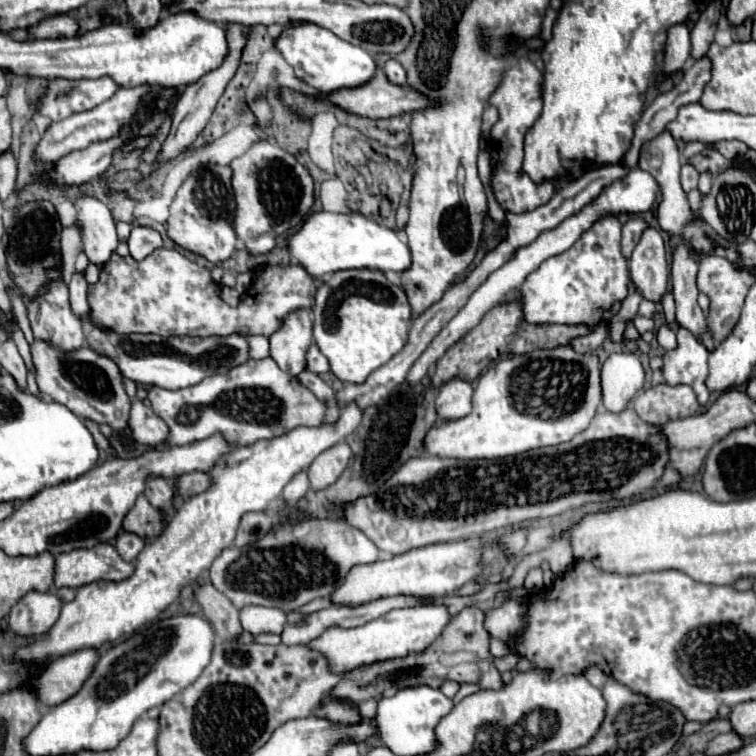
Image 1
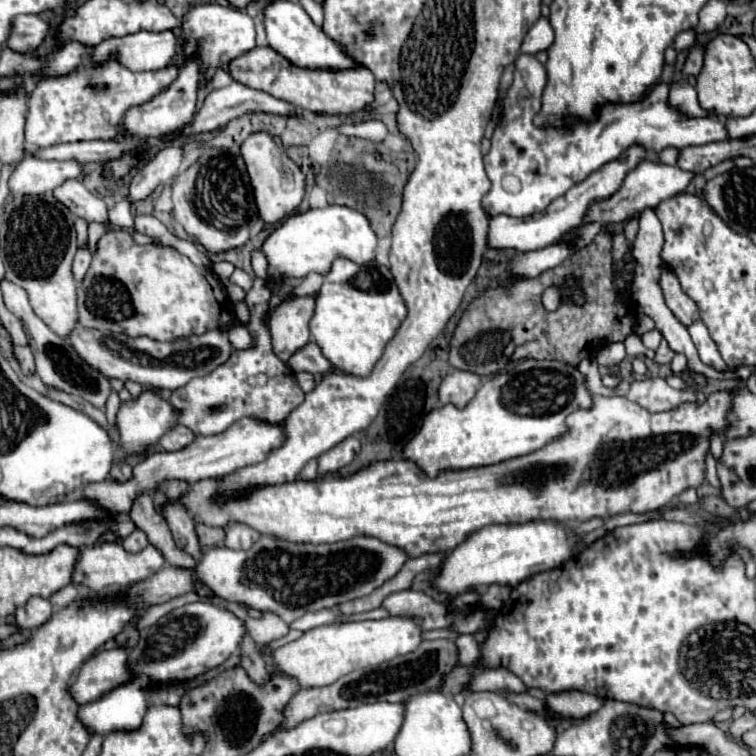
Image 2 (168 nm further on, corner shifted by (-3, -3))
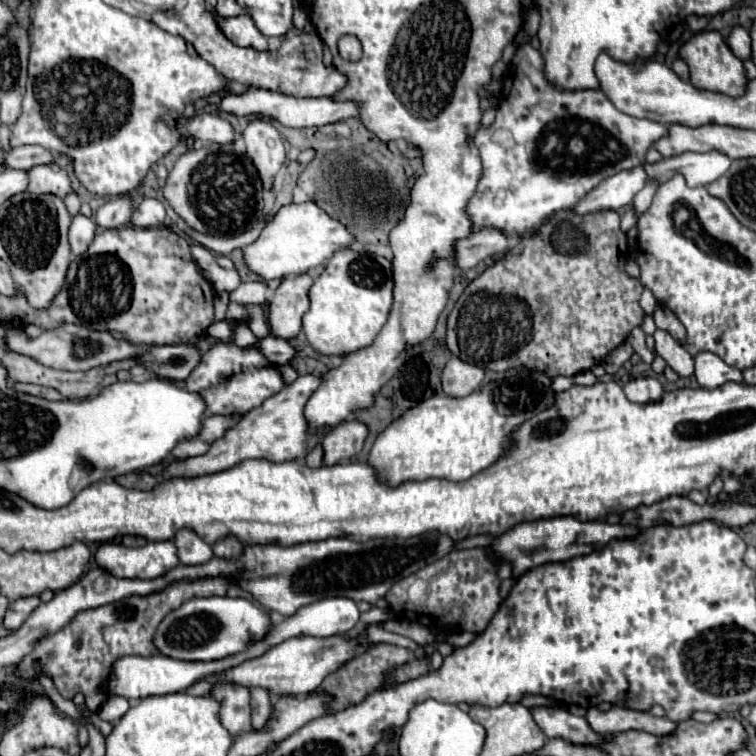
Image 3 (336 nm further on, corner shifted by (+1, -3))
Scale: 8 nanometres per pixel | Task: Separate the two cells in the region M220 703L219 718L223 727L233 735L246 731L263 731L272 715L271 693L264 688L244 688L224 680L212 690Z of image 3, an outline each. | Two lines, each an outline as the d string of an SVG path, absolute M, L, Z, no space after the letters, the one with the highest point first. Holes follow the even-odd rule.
M222 680L219 685L213 688L212 695L220 703L221 724L233 737L250 731L250 689Z
M250 688L250 693L250 731L263 731L272 715L273 700L269 702L269 698L272 699L271 693L264 688Z

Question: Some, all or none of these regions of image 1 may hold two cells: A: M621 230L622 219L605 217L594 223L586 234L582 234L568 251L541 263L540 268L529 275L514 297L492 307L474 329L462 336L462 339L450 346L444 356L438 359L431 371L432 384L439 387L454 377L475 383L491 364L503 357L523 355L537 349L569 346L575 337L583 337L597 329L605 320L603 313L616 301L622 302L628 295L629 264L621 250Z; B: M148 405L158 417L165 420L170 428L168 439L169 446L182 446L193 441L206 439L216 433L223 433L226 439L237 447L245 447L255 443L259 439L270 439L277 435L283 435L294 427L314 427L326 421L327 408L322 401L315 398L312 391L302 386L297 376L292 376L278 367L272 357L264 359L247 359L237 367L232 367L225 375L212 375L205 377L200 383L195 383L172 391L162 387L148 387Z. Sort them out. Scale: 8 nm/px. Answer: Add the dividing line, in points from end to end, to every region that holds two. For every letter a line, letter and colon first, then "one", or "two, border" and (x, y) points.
A: two, border (514, 297), (522, 301), (523, 317), (530, 323), (583, 322), (592, 330)
B: one

